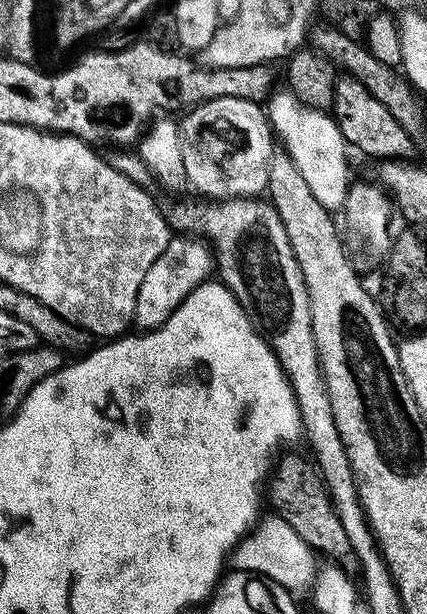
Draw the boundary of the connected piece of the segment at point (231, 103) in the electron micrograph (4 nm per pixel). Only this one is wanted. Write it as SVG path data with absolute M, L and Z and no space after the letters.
M216 98L192 107L185 116L179 125L183 168L190 187L193 185L209 200L248 198L260 195L268 187L275 134L266 111L258 103L242 98Z

